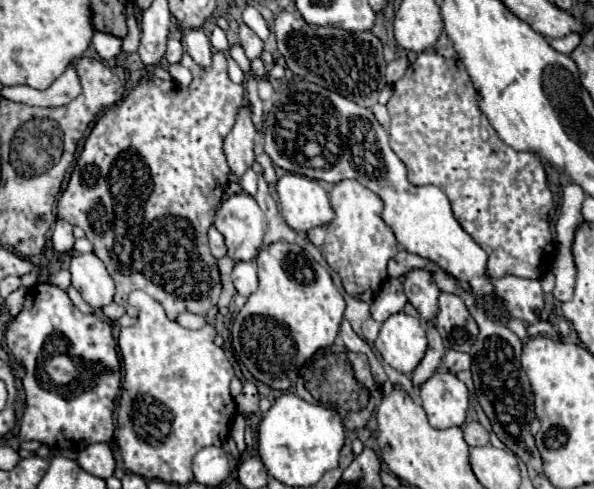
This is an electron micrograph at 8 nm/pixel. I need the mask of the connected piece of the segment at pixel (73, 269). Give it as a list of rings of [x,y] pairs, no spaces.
[[[94,253],[74,255],[70,261],[70,273],[72,273],[72,287],[80,291],[82,299],[90,307],[100,309],[112,303],[114,283],[104,263]]]

